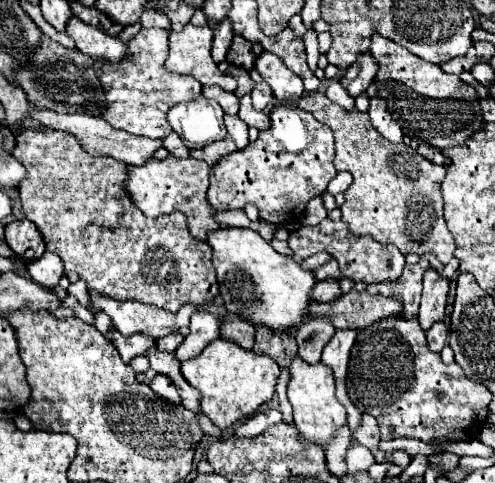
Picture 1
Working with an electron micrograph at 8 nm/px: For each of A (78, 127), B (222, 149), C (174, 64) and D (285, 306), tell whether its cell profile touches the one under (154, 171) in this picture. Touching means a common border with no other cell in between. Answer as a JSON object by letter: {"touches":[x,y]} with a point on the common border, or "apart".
{"A":{"touches":[142,163]},"B":{"touches":[202,160]},"C":"apart","D":{"touches":[212,231]}}

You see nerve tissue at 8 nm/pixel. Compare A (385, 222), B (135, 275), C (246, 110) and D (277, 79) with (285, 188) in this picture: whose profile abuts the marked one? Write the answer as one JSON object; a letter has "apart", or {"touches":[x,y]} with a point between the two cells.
{"A":{"touches":[327,125]},"B":"apart","C":{"touches":[269,126]},"D":{"touches":[285,102]}}

